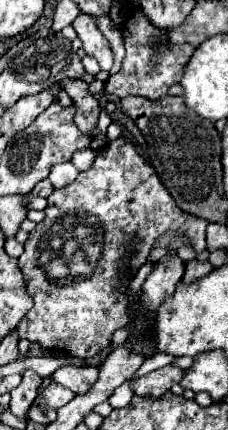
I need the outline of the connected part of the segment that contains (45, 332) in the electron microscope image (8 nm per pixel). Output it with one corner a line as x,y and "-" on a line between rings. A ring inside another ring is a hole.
122,139
104,145
102,153
96,157
94,165
88,171
82,171
68,187
54,191
48,197
48,207
44,213
44,221
38,223
30,233
24,245
24,253
18,259
20,269
24,271
28,293
34,297
34,307
18,323
16,331
22,339
38,341
46,349
62,349
84,359
96,355
100,347
110,345
112,333
130,323
128,299
124,297
128,279
124,279
124,275
132,277
146,263
150,251
162,235
178,233
188,237
188,243
196,253
204,251
206,247
208,221
182,211
160,183
156,171
136,151
136,147
130,141
-
66,253
82,253
82,257
76,261
76,265
66,265
62,263

